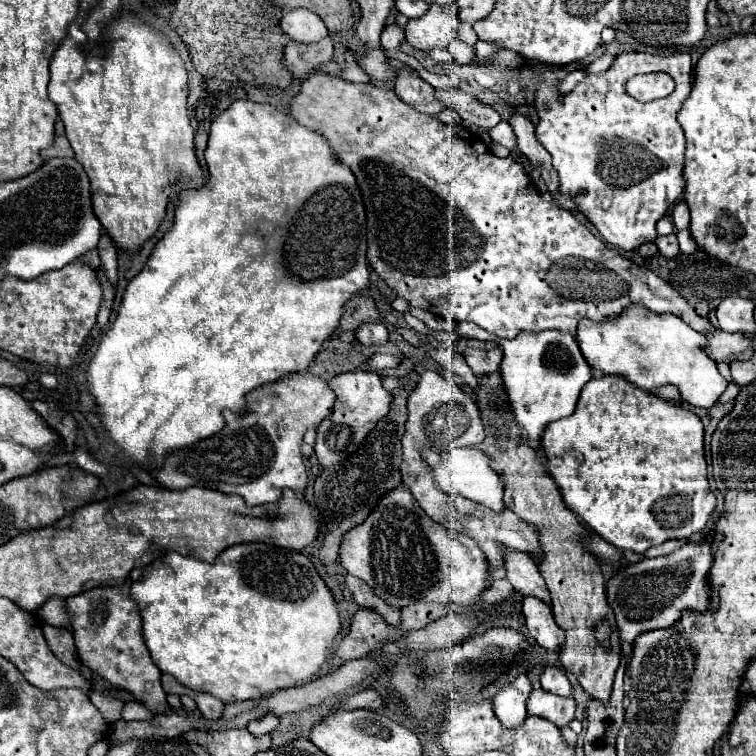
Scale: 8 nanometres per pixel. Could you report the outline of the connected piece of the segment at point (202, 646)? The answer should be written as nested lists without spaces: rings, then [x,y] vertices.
[[[262,542],[238,544],[227,548],[216,558],[214,564],[202,562],[202,560],[192,558],[192,556],[182,556],[178,552],[166,552],[162,558],[158,558],[156,562],[152,562],[150,566],[144,568],[142,578],[132,584],[130,596],[136,602],[138,610],[140,610],[142,638],[144,638],[156,666],[164,674],[174,676],[186,688],[198,690],[198,692],[208,692],[208,694],[220,698],[224,704],[244,702],[244,700],[258,700],[258,698],[264,698],[264,696],[268,696],[268,694],[272,694],[276,690],[292,688],[292,686],[310,682],[318,674],[320,666],[328,660],[328,654],[332,654],[334,638],[340,632],[340,616],[338,616],[336,602],[334,602],[328,586],[320,580],[320,576],[314,570],[312,562],[300,552],[278,548],[278,546],[272,546],[272,544],[262,544]]]

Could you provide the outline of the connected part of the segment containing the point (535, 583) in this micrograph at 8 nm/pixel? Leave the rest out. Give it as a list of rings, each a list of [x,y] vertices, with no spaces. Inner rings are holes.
[[[504,548],[502,554],[504,554],[504,576],[514,586],[514,590],[536,596],[550,604],[550,592],[544,586],[544,580],[538,572],[536,562],[520,550]]]

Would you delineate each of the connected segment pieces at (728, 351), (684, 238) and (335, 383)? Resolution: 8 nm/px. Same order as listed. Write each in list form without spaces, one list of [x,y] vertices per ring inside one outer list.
[[[712,330],[704,334],[706,346],[702,348],[708,358],[712,358],[716,364],[718,362],[732,362],[740,358],[748,358],[752,354],[752,340],[744,338],[742,334],[730,334],[724,330]]]
[[[687,228],[686,230],[679,231],[677,234],[677,240],[680,248],[680,252],[683,254],[691,254],[698,251],[698,246],[692,237],[690,236],[690,230]]]
[[[344,372],[334,376],[328,386],[336,394],[334,410],[328,418],[324,418],[318,426],[316,436],[316,458],[322,466],[334,466],[346,458],[352,444],[362,444],[366,434],[388,414],[388,406],[392,402],[392,394],[382,386],[382,380],[376,372]]]

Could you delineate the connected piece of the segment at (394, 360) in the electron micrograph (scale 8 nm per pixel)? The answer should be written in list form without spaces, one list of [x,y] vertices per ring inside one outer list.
[[[374,354],[374,356],[368,360],[368,364],[370,364],[372,368],[380,370],[380,368],[396,368],[396,366],[400,364],[400,360],[398,360],[398,356],[390,356],[390,354]]]

